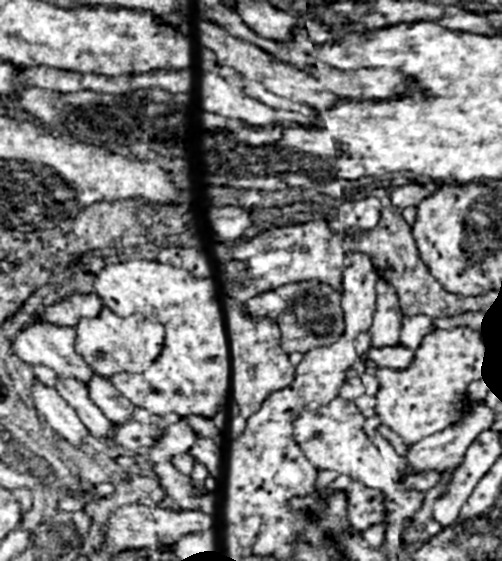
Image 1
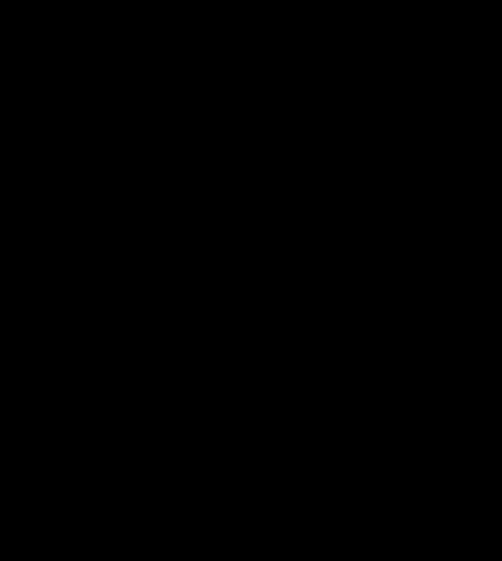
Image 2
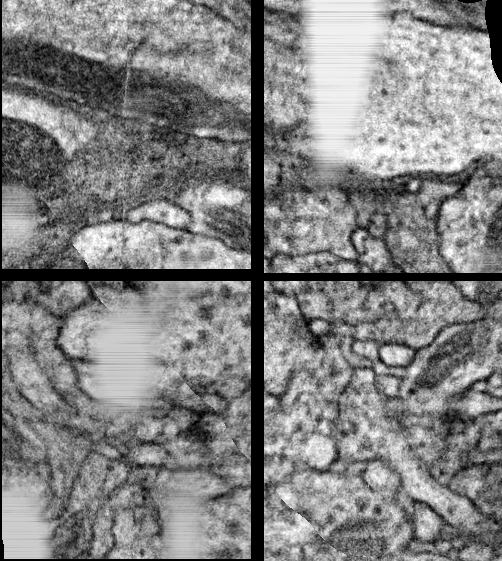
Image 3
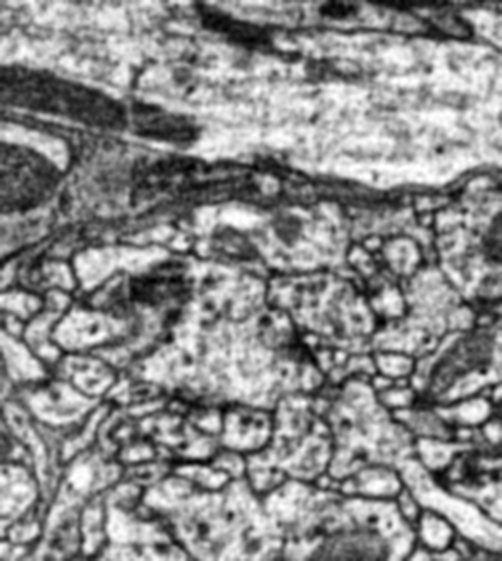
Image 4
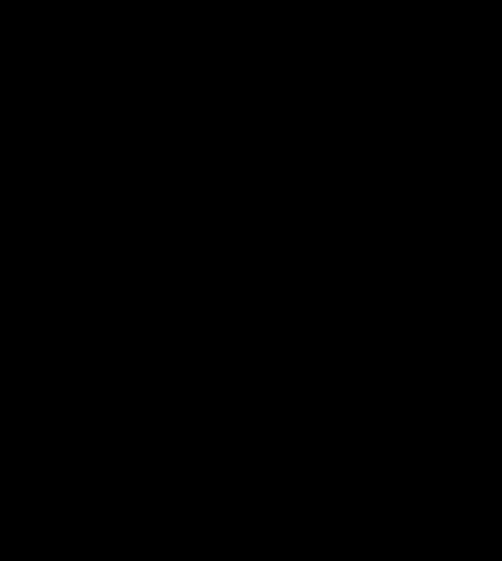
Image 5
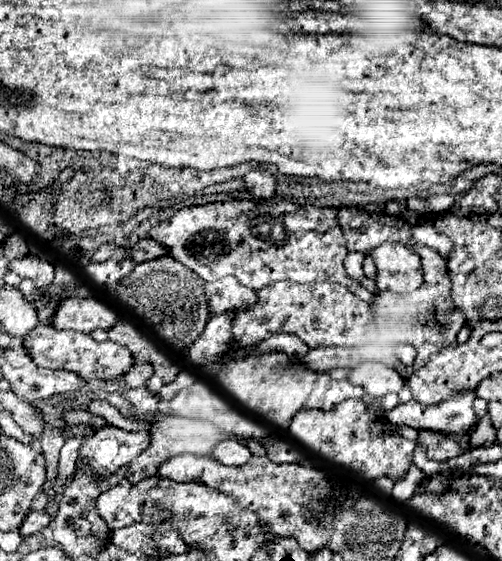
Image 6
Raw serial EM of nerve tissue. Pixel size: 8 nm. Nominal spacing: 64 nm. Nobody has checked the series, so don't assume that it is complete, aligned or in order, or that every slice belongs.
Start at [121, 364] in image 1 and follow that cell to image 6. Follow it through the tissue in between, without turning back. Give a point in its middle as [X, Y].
[85, 314]

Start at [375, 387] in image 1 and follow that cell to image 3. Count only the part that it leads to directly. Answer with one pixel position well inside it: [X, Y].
[391, 386]

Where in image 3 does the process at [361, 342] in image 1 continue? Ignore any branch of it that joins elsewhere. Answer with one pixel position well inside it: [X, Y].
[361, 348]

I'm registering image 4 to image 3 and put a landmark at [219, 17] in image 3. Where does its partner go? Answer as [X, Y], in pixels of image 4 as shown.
[222, 41]

